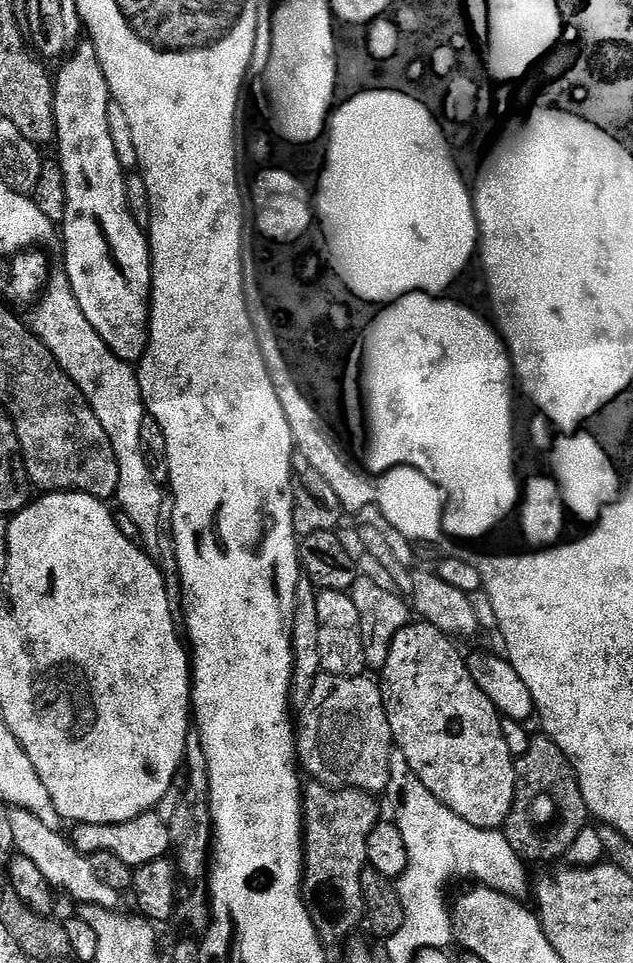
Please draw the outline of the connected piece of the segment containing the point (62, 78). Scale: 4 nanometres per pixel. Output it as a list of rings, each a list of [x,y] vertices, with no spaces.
[[[85,42],[77,47],[68,57],[68,61],[57,71],[54,76],[56,90],[56,139],[55,147],[60,147],[60,172],[64,175],[64,268],[68,271],[66,284],[71,288],[78,306],[86,316],[86,321],[97,331],[106,346],[120,360],[134,364],[143,359],[148,350],[150,339],[150,313],[152,310],[152,250],[148,247],[148,237],[142,224],[136,221],[132,208],[128,205],[128,184],[124,181],[124,168],[120,165],[120,152],[116,149],[116,140],[112,137],[112,120],[108,117],[108,107],[113,107],[112,91],[108,89],[106,74],[100,65],[100,58],[96,53],[96,45]]]

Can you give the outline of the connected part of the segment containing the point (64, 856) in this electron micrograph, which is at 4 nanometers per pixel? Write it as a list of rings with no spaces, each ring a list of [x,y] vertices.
[[[14,814],[11,818],[11,826],[14,830],[15,849],[23,856],[38,865],[42,874],[57,889],[62,888],[81,905],[96,904],[100,908],[119,909],[120,894],[108,883],[104,882],[91,857],[77,851],[72,842],[57,829],[46,826],[41,819],[32,815]]]

